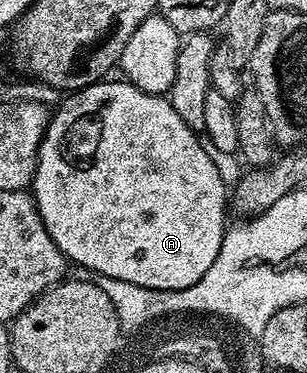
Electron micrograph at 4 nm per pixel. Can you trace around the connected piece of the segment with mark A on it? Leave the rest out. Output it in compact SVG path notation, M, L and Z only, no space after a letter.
M99 81L90 87L83 87L80 91L67 94L63 98L66 100L59 105L58 112L55 110L51 114L50 124L46 126L38 150L38 164L32 184L34 206L38 208L39 217L46 226L50 238L71 264L79 263L94 275L112 277L116 281L128 281L132 285L148 289L161 291L188 289L188 285L196 285L196 281L200 281L200 277L204 277L204 273L212 269L212 261L216 261L220 245L227 238L228 185L216 169L213 154L204 146L203 140L192 129L188 129L188 125L184 125L184 120L176 114L176 109L172 109L169 98L142 91L138 87L133 87L128 81L110 82Z

